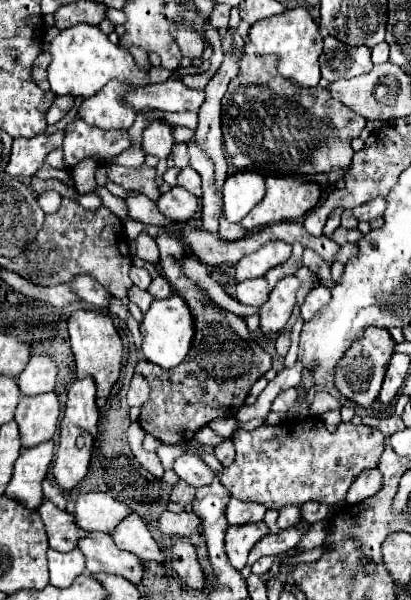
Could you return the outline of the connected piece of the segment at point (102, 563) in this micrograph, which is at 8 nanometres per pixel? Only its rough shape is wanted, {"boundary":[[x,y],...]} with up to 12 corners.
{"boundary":[[87,534],[77,546],[89,574],[117,574],[133,584],[141,560],[109,534]]}

